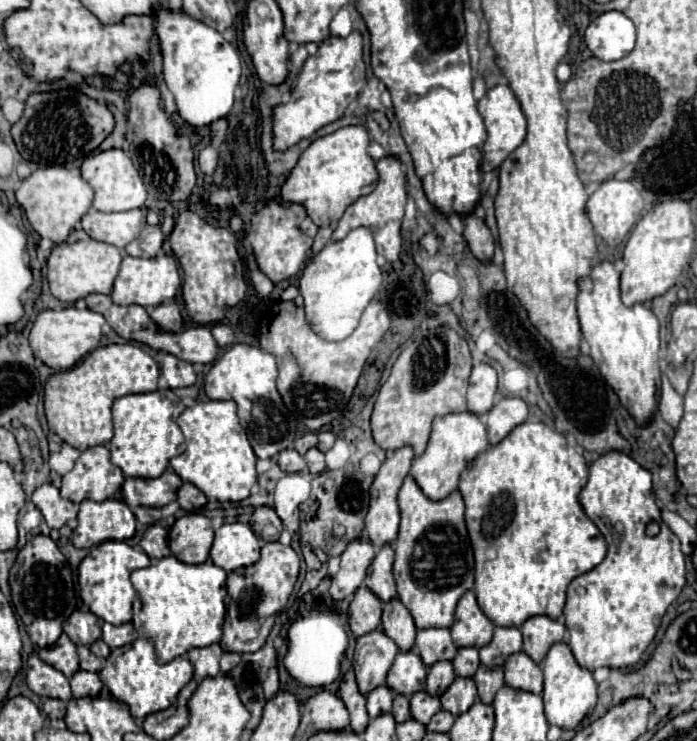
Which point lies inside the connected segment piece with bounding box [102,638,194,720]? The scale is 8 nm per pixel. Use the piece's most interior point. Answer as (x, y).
(132, 674)

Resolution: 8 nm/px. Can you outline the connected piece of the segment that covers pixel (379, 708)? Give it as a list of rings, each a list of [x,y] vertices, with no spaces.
[[[386,684],[374,688],[368,694],[368,714],[370,714],[370,718],[376,718],[378,714],[390,712],[392,710],[392,698],[394,698],[394,692]]]

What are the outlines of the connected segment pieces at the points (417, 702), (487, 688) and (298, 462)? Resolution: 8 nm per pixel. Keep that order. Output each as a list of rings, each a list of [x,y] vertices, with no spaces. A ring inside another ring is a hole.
[[[426,690],[410,696],[410,712],[412,712],[412,718],[418,718],[418,722],[428,724],[430,718],[438,710],[442,710],[442,704],[440,704],[438,696],[430,696]]]
[[[480,666],[472,678],[478,686],[478,696],[484,704],[490,704],[494,700],[494,694],[504,686],[502,666]]]
[[[286,448],[278,454],[278,466],[284,472],[300,472],[306,468],[306,460],[294,448]]]

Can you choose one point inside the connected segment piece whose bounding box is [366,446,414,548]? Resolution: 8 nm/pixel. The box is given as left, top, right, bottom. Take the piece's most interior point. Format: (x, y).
(383, 518)

